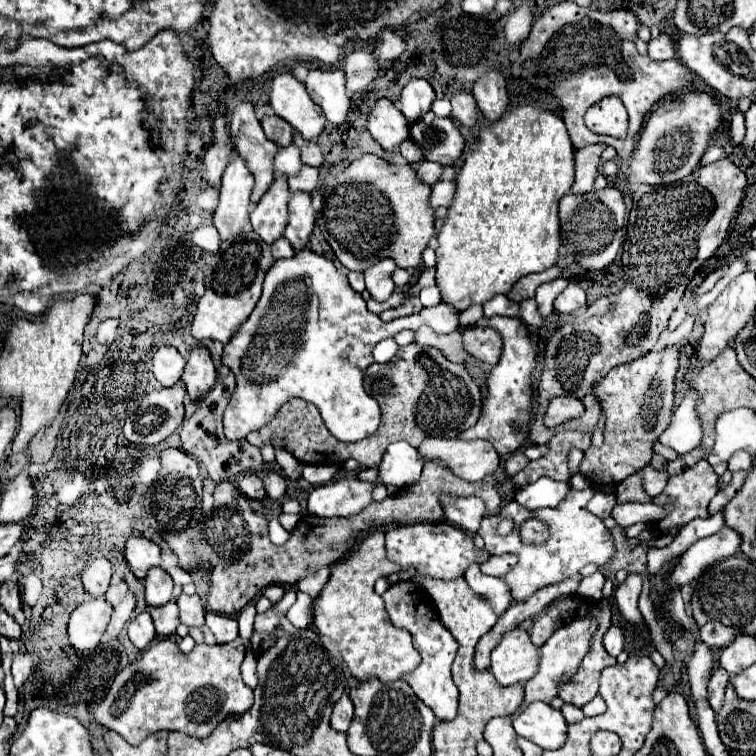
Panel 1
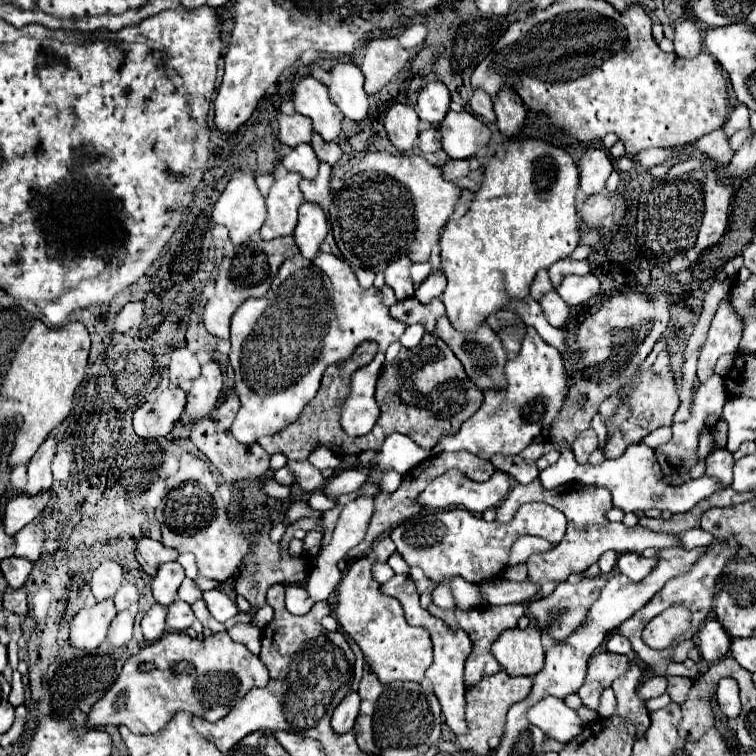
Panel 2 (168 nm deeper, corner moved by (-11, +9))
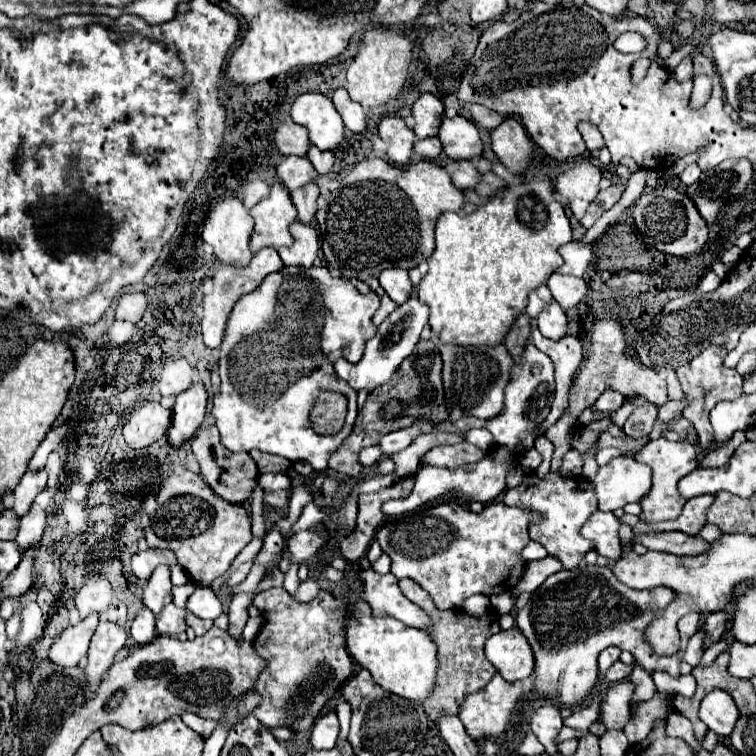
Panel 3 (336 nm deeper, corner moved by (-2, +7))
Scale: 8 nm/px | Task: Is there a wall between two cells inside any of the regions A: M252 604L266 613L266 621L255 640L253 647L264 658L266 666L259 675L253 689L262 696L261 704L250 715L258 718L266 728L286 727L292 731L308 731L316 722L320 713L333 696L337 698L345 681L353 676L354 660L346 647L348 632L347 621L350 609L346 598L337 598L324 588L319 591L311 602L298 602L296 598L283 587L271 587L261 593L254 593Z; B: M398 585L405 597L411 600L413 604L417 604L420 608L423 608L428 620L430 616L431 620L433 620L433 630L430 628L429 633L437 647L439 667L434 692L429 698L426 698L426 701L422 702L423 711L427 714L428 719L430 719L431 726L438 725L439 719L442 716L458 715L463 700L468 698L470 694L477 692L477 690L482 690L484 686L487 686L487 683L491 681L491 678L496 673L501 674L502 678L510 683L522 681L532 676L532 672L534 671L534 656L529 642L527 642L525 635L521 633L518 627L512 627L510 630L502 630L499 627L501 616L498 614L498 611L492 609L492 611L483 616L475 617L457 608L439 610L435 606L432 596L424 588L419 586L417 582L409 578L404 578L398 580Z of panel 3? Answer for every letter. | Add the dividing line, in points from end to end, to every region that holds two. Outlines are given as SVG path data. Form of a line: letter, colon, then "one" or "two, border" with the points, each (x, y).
A: one
B: two, border (501, 630), (497, 631), (483, 644), (483, 653), (497, 672)

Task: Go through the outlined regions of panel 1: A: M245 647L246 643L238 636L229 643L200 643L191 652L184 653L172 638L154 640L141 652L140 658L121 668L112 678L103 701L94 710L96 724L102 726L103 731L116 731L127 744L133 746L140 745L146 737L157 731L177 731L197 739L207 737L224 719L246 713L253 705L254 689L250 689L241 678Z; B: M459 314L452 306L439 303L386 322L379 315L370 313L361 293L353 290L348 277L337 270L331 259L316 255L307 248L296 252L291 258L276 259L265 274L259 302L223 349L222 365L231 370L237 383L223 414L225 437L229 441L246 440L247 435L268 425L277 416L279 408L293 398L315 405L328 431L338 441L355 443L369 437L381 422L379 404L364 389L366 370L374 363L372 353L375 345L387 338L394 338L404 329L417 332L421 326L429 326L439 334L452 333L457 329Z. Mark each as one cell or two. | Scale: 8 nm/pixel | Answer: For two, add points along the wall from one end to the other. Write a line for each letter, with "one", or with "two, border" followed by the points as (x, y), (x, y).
A: one
B: one

